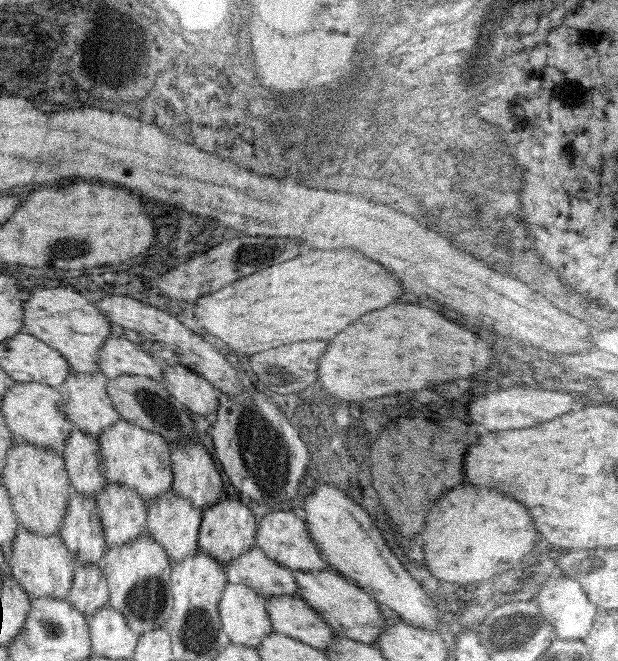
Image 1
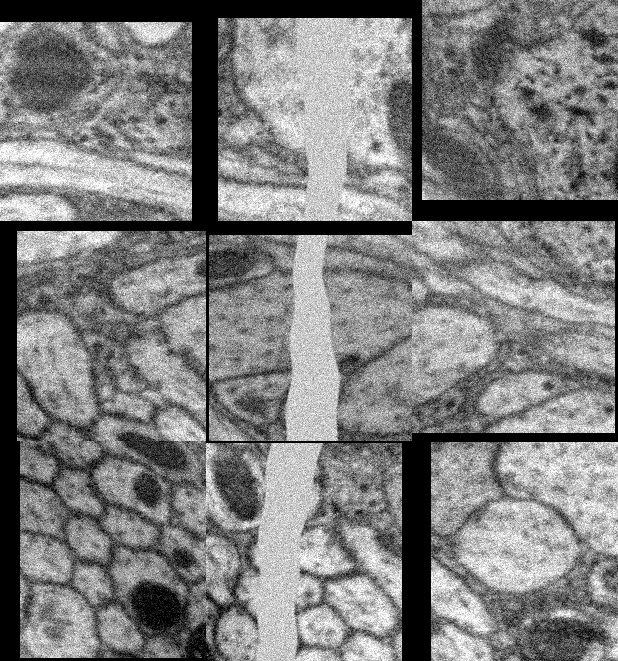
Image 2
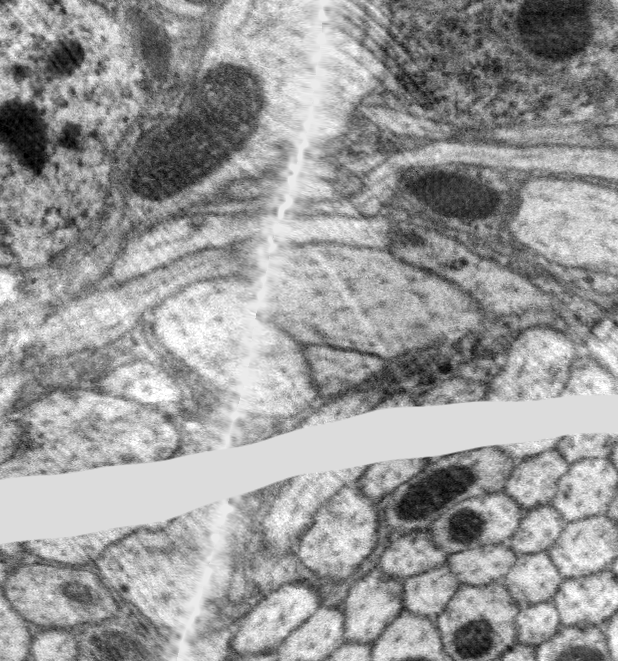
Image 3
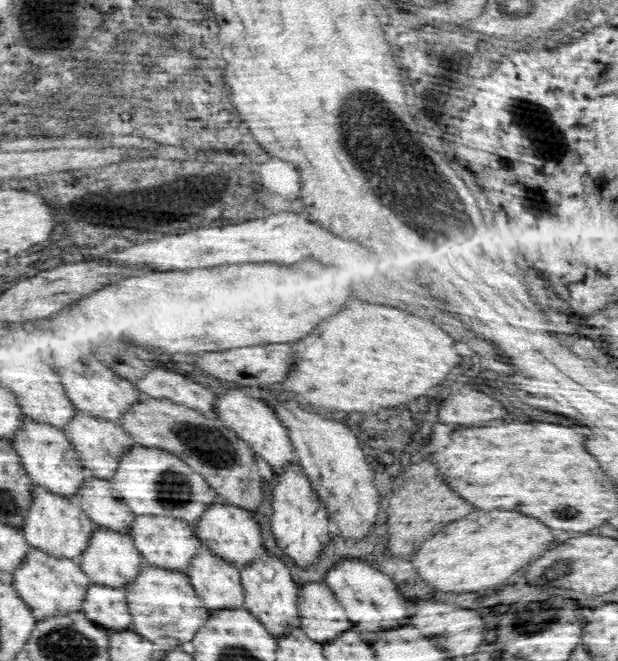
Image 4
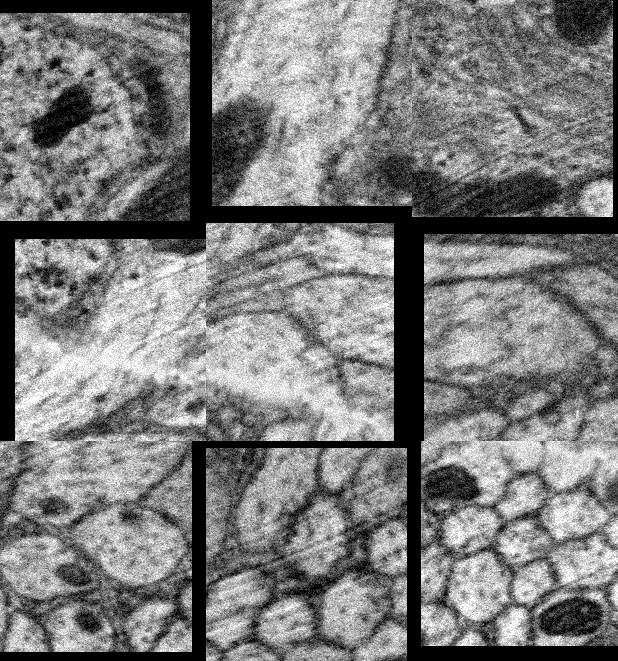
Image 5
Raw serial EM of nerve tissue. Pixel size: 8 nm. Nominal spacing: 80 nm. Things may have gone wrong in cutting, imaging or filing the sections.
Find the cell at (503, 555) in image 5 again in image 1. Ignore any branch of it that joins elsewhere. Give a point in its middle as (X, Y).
(82, 529)

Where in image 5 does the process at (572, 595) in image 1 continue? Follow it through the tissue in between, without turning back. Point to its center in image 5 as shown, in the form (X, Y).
(25, 647)

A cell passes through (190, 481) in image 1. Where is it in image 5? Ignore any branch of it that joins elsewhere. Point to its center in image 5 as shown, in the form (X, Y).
(397, 546)

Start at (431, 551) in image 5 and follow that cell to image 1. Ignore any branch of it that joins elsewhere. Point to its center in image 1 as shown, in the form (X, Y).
(179, 529)

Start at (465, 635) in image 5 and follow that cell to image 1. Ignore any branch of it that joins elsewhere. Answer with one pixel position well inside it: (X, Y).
(153, 651)

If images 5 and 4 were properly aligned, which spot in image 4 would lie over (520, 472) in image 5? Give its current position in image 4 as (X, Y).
(108, 481)

